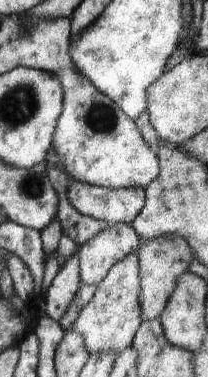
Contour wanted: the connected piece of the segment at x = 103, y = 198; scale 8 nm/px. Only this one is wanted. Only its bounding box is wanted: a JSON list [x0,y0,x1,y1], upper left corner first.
[67,180,147,224]

